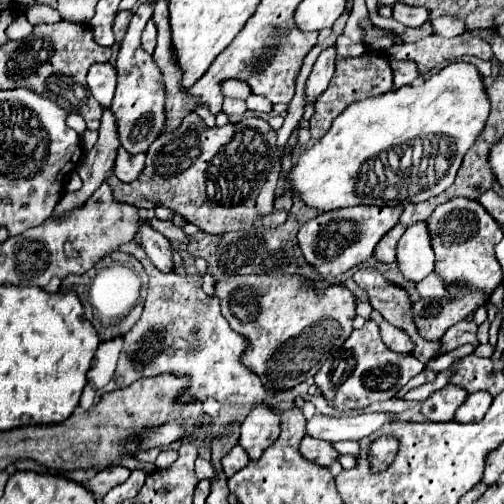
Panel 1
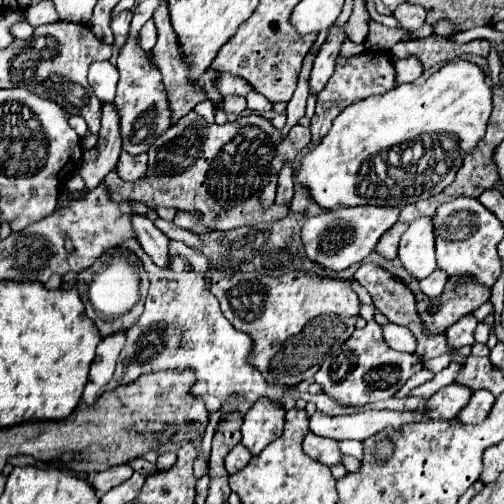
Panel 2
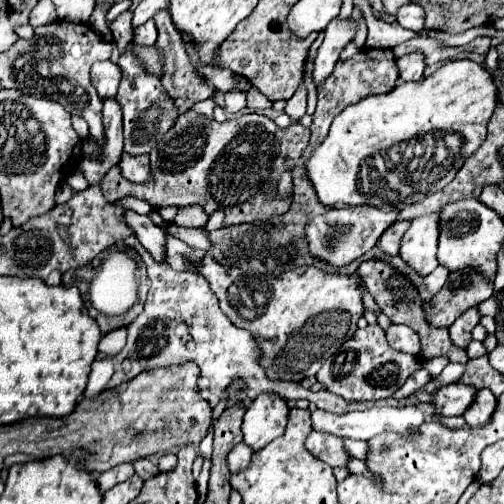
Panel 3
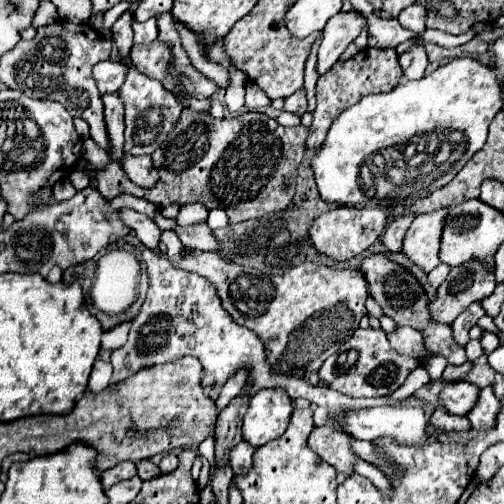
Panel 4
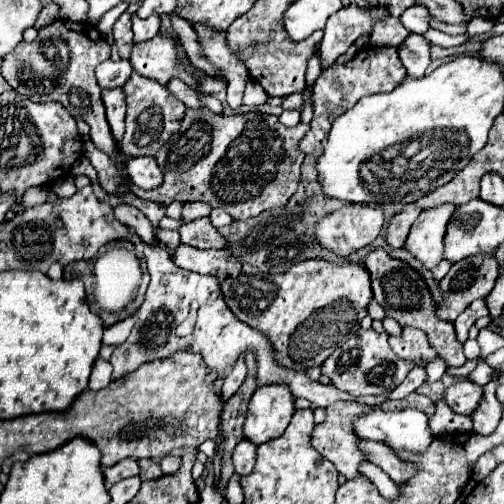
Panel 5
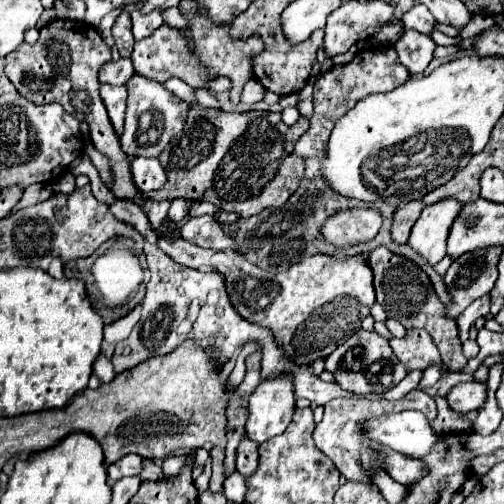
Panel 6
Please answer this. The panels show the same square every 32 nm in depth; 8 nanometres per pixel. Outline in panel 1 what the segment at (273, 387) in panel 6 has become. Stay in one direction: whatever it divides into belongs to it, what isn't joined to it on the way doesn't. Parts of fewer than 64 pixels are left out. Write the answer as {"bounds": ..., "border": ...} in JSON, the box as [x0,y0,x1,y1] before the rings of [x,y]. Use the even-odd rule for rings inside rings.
{"bounds":[238,404,280,460],"border":[[[266,404],[252,408],[244,424],[240,426],[238,444],[246,450],[250,460],[260,460],[262,452],[278,438],[280,434],[280,414],[270,410]]]}

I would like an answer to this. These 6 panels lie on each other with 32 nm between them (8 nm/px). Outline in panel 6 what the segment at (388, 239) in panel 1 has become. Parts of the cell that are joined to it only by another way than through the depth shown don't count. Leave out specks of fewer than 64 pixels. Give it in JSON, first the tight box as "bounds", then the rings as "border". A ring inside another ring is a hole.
{"bounds":[392,202,422,244],"border":[[[408,202],[402,208],[396,210],[394,214],[394,222],[392,222],[392,240],[396,244],[404,244],[408,240],[408,232],[412,230],[412,224],[418,220],[420,212],[422,212],[422,204],[420,202]]]}

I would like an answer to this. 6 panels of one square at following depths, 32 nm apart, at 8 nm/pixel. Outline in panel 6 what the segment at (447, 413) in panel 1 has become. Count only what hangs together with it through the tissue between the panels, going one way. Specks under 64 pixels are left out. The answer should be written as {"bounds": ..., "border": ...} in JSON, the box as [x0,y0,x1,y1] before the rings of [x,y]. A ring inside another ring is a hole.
{"bounds":[446,380,486,414],"border":[[[474,380],[462,382],[448,390],[446,400],[452,410],[466,414],[470,410],[480,408],[480,404],[484,404],[484,388],[486,388],[486,384],[476,384]]]}

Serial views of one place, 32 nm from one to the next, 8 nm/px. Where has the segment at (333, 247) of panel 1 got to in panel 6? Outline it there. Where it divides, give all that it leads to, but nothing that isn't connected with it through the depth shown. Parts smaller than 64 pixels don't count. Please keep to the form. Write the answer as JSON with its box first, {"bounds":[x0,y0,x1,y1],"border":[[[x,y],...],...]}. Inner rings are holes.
{"bounds":[320,208,382,248],"border":[[[346,208],[330,216],[320,234],[336,248],[348,248],[372,240],[382,226],[382,214],[374,208]]]}

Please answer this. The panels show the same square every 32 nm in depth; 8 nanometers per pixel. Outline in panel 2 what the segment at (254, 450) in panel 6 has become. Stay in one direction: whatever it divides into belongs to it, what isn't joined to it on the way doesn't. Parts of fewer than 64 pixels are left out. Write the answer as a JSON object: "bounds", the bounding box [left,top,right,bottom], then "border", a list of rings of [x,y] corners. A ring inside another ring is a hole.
{"bounds":[224,444,250,474],"border":[[[238,444],[238,446],[234,446],[230,452],[228,452],[228,456],[224,458],[224,466],[226,466],[226,472],[228,474],[234,474],[234,472],[238,472],[238,470],[242,470],[242,468],[246,468],[248,466],[248,462],[250,462],[250,452],[242,446],[242,444]]]}

